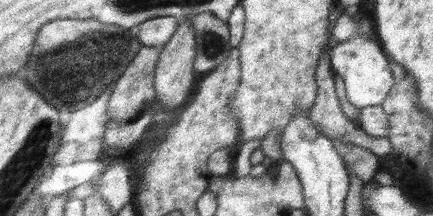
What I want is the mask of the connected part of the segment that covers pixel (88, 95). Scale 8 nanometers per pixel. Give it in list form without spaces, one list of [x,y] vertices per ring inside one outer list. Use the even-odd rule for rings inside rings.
[[[93,18],[56,19],[41,26],[31,57],[16,76],[28,78],[52,106],[68,106],[71,111],[79,111],[109,90],[143,47],[130,29],[115,24]]]

